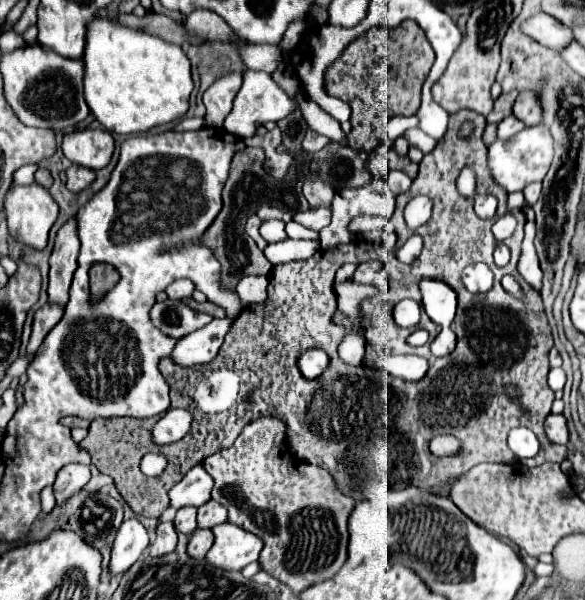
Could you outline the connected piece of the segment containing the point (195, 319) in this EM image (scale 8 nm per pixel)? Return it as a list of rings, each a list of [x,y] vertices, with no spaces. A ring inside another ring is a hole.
[[[170,298],[164,302],[156,302],[150,308],[150,318],[158,330],[176,340],[212,322],[212,316],[192,310],[182,300],[170,300]]]

